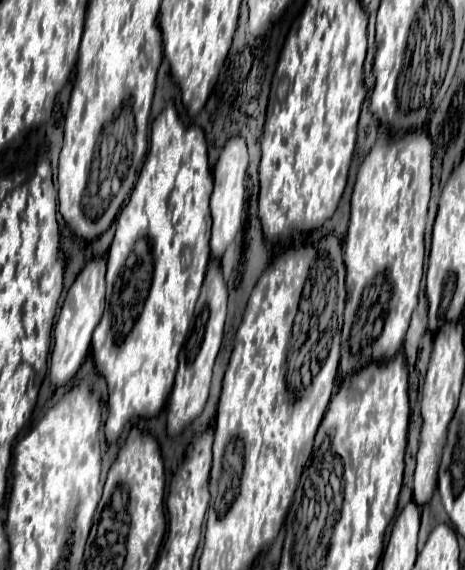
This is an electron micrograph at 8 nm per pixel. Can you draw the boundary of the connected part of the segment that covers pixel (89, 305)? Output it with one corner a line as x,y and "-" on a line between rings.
93,259
91,263
85,265
85,269
79,273
79,277
75,279
75,283
71,285
67,299
61,307
59,319
55,323
55,345
53,345
53,353
51,353
51,365
49,365
49,379
53,387
63,387
67,385
75,373
79,371
89,345
91,345
91,335
93,329
97,327
97,323
101,321
103,309
105,309
105,269
107,263
105,259

